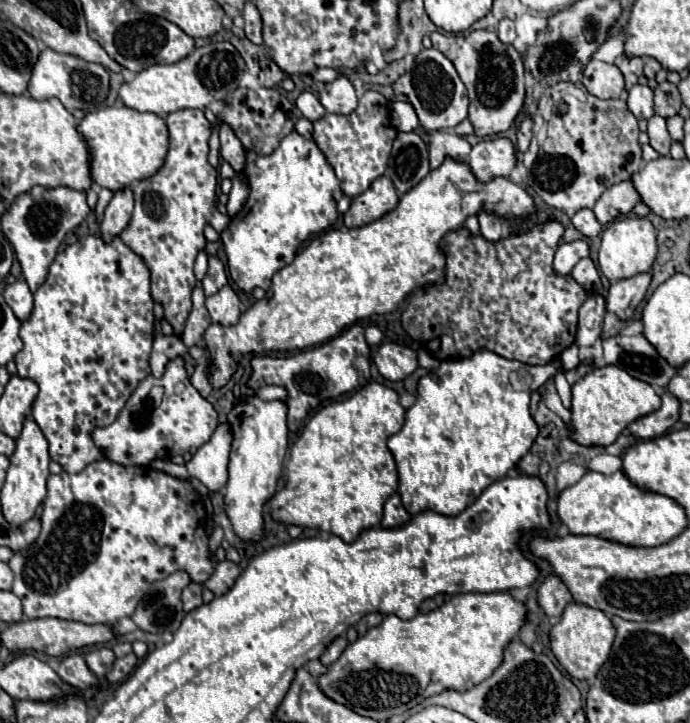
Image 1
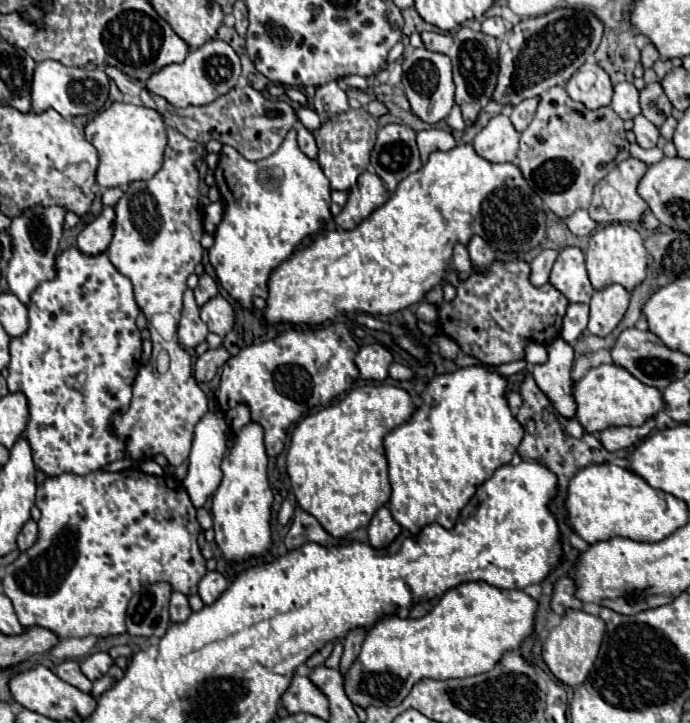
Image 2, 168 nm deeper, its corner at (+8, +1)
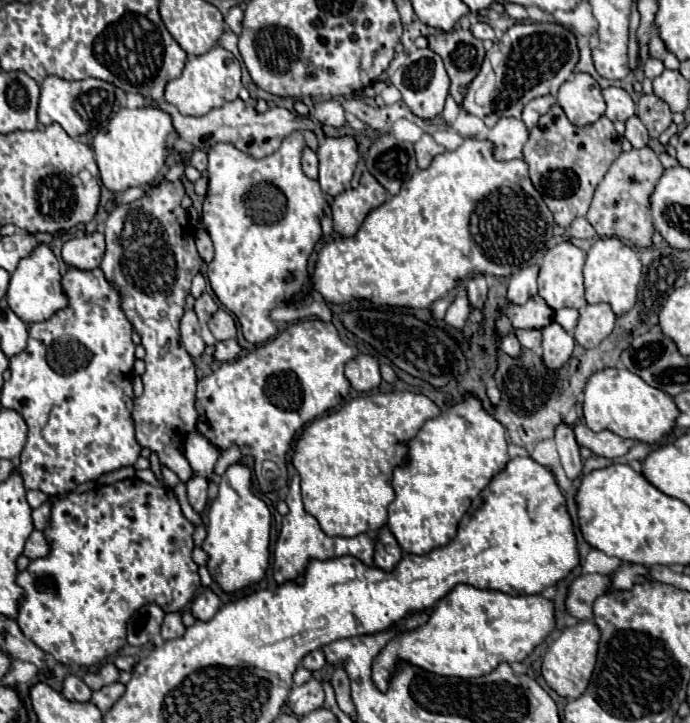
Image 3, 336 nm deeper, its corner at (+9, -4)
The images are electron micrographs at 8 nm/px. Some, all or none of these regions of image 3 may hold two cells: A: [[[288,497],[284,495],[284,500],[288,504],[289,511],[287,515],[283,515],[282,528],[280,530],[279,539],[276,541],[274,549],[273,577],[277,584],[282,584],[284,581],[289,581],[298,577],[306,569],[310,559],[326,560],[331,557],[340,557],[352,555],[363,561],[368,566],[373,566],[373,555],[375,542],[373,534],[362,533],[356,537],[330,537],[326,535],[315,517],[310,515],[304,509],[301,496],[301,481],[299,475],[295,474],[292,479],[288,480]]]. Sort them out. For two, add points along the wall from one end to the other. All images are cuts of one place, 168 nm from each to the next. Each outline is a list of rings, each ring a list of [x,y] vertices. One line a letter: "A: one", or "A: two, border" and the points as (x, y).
A: one

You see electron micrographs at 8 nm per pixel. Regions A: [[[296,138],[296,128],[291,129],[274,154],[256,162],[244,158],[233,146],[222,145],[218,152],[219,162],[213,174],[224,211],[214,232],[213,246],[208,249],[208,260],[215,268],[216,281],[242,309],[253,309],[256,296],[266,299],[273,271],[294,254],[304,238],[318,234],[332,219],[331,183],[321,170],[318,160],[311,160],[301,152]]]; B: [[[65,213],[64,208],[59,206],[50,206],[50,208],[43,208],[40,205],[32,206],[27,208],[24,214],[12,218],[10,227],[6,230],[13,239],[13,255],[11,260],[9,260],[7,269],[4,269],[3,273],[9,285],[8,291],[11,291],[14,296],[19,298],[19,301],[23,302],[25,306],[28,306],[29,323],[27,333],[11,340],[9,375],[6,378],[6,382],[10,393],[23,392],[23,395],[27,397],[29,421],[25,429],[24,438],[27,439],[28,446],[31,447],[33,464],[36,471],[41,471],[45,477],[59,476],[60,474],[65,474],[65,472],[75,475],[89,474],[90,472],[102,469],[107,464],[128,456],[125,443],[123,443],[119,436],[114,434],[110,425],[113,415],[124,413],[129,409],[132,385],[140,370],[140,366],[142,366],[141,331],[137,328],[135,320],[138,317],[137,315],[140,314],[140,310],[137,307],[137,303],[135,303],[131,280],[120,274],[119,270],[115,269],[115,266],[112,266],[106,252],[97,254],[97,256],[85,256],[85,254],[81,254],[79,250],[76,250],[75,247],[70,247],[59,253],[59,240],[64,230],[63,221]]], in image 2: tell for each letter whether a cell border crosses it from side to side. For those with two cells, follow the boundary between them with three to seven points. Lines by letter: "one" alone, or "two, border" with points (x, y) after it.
A: one
B: two, border (59, 254), (55, 257), (55, 275), (51, 279), (43, 281), (32, 292), (28, 305)

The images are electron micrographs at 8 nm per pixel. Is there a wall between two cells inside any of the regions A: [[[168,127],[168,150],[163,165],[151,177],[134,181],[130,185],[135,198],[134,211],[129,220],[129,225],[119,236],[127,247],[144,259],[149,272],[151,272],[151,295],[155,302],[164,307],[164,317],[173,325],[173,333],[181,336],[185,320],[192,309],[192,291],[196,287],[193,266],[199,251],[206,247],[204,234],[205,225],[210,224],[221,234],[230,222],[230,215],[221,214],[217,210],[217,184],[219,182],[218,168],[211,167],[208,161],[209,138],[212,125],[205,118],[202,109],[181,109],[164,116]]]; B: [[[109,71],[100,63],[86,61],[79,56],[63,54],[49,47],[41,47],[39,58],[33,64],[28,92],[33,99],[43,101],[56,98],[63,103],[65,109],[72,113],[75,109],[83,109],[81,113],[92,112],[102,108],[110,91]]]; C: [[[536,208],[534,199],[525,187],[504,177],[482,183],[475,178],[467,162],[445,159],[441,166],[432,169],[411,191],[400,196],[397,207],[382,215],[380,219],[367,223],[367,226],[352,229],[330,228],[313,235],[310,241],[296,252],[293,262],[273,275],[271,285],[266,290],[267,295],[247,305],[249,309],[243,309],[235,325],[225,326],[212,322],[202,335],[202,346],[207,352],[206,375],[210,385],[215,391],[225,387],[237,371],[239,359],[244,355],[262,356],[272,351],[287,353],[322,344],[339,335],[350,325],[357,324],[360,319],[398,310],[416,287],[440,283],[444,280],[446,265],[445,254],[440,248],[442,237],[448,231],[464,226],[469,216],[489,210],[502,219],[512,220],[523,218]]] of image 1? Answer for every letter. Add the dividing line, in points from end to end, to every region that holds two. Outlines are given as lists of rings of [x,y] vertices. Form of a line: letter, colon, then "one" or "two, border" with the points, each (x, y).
A: one
B: one
C: one

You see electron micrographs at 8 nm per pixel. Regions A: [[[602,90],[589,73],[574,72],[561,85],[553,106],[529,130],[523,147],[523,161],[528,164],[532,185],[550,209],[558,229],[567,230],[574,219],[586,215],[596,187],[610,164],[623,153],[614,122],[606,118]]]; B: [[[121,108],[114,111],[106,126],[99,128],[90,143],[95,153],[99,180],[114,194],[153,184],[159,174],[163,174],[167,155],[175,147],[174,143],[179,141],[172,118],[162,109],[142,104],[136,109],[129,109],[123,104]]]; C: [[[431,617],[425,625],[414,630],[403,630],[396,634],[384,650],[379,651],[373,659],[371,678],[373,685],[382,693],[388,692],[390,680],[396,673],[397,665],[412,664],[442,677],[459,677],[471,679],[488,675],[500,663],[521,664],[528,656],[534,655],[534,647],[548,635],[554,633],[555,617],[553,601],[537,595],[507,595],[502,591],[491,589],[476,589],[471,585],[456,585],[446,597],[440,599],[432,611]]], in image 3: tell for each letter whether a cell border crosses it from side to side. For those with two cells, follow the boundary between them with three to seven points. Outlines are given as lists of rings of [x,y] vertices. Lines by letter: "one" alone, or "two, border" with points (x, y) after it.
A: two, border (556, 100), (566, 117), (575, 124), (584, 125), (604, 115)
B: one
C: one

